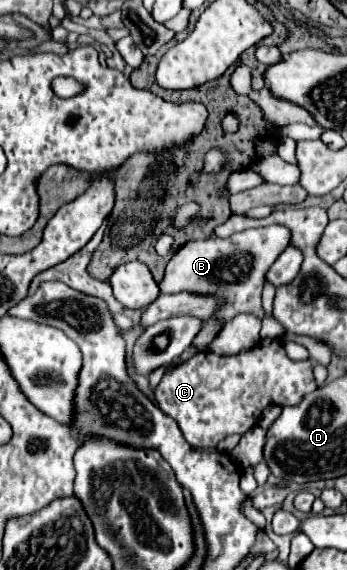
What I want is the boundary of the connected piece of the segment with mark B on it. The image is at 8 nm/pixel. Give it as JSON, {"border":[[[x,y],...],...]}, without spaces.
{"border":[[[272,224],[256,230],[244,230],[224,240],[212,236],[208,240],[188,242],[170,258],[164,280],[160,282],[160,290],[164,294],[188,290],[188,292],[214,294],[226,298],[226,304],[216,312],[216,316],[224,320],[230,320],[240,312],[250,312],[264,318],[264,310],[260,302],[262,282],[268,268],[290,244],[290,238],[292,236],[286,226]]]}

